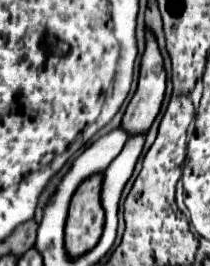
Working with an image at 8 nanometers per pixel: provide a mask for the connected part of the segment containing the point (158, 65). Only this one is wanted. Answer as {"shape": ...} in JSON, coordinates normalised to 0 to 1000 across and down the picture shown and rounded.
{"shape":[[[695,113],[695,188],[667,233],[657,331],[581,451],[581,474],[619,511],[705,496],[705,481],[724,474],[733,444],[762,421],[762,391],[781,376],[781,331],[790,331],[781,226],[743,135],[714,113]]]}

